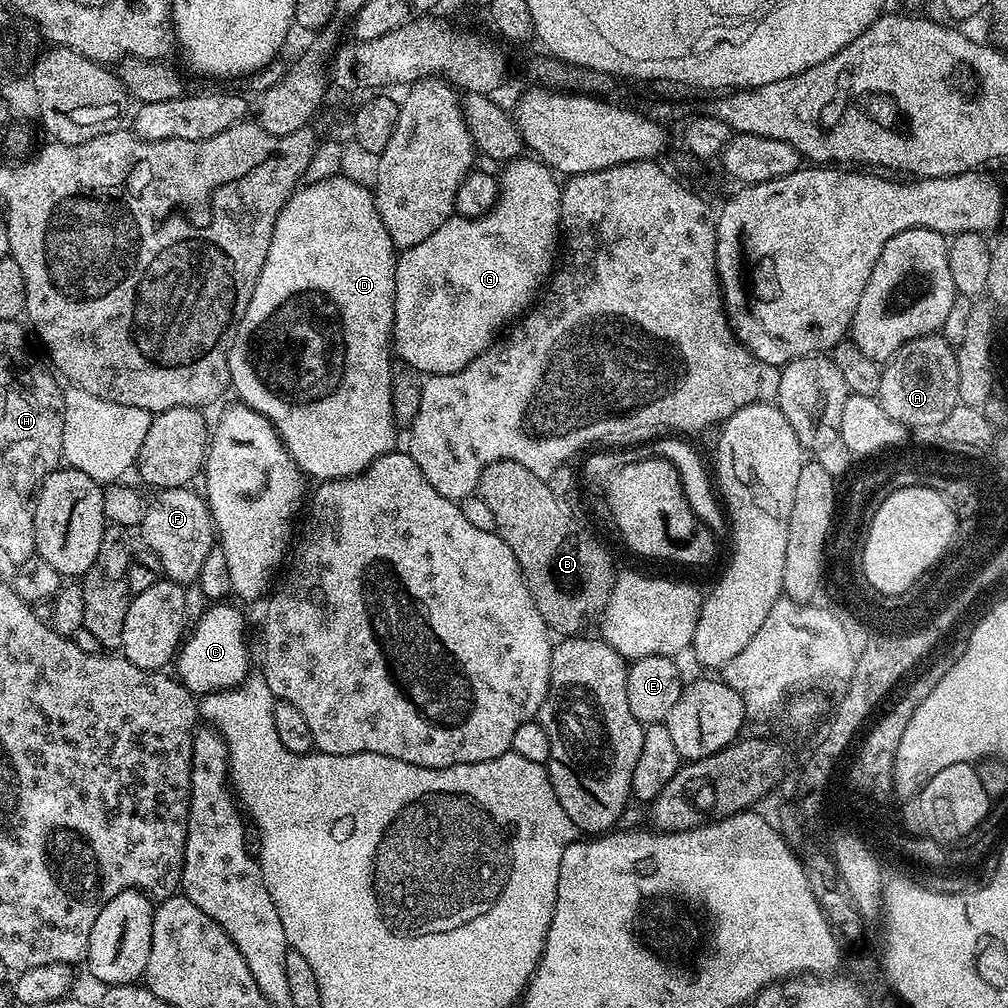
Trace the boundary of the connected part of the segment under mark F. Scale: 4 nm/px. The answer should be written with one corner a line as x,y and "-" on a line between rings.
191,487
165,488
155,493
156,501
149,503
144,510
144,518
138,525
138,532
144,544
160,559
159,567
164,567
163,575
176,584
195,585
200,578
202,562
206,562
206,554
214,547
214,525
212,513
208,510
208,501
199,491
191,492

